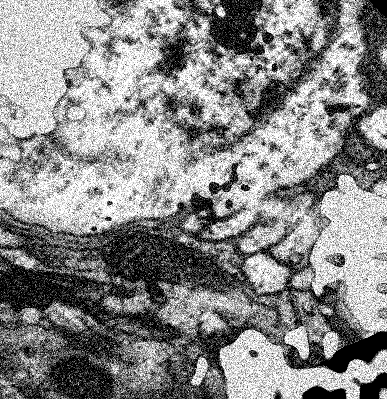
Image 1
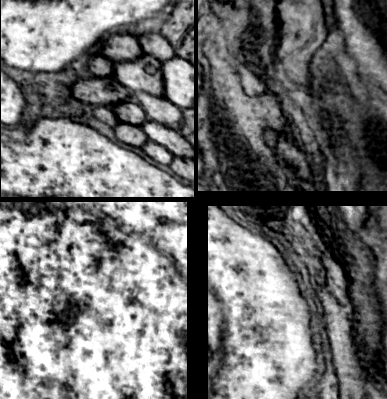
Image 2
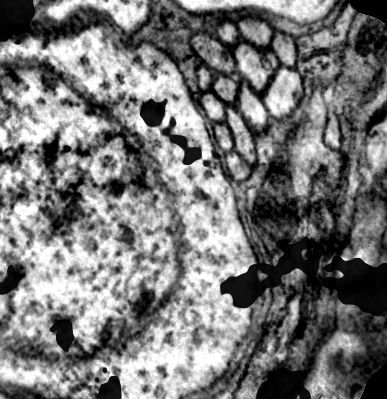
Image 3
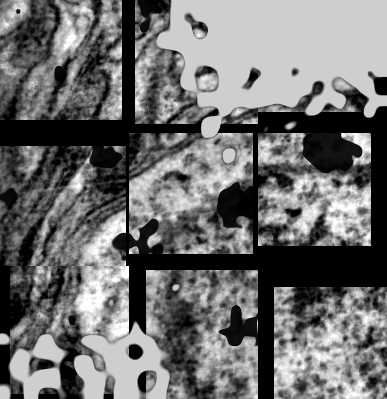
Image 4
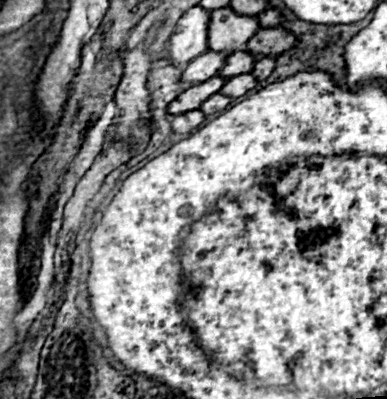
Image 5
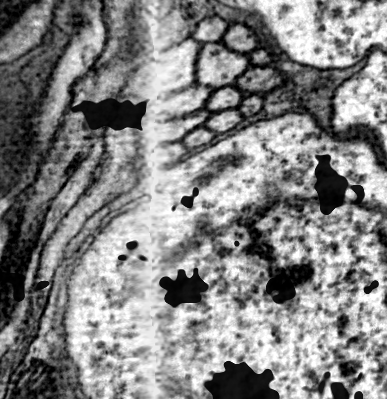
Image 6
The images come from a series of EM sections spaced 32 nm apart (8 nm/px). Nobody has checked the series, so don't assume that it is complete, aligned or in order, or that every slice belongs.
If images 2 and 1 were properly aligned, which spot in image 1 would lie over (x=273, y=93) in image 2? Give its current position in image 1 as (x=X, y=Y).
(x=190, y=331)

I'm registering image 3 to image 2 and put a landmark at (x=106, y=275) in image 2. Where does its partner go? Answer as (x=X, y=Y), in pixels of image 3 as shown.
(x=118, y=204)

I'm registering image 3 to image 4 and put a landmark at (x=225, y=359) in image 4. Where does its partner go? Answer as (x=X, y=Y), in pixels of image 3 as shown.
(x=82, y=310)

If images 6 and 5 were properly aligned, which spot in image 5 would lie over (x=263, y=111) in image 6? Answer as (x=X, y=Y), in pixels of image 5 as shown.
(x=274, y=73)

